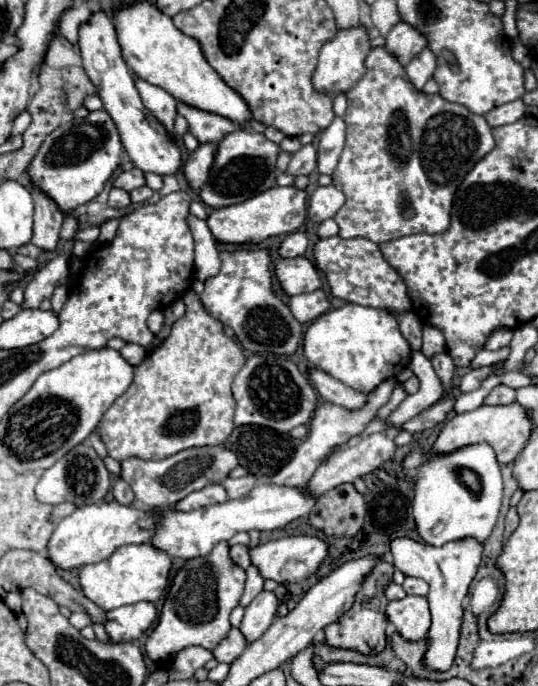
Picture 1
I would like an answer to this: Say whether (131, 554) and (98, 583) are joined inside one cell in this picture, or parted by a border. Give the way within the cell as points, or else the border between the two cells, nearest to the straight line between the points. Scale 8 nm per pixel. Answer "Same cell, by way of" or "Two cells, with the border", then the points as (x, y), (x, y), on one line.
Same cell, by way of (116, 564), (103, 583)

